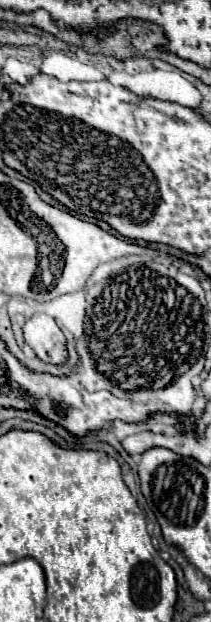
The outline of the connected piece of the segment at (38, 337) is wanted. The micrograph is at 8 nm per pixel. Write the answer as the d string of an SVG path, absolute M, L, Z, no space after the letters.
M32 315L24 325L24 339L46 363L62 363L66 359L64 333L48 315Z

